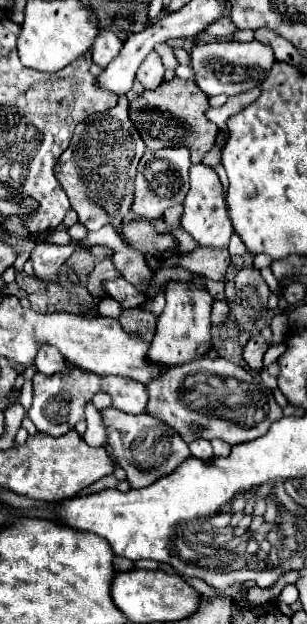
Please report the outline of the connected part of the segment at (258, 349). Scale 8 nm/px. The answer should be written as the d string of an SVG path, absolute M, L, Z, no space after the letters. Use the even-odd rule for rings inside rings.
M257 333L257 335L251 335L249 343L243 347L243 359L247 361L247 365L251 369L261 369L263 367L263 355L265 351L269 349L269 345L265 343L265 339Z

